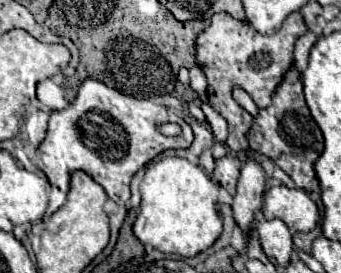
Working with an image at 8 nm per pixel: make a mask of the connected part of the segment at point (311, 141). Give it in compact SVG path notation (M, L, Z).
M296 67L288 69L288 73L284 75L282 83L278 85L272 97L272 105L266 109L260 109L258 115L254 117L250 133L248 133L248 143L256 153L270 157L282 171L286 171L298 189L304 189L308 193L320 191L312 165L324 149L324 139L322 139L322 131L318 129L304 101L302 77Z

